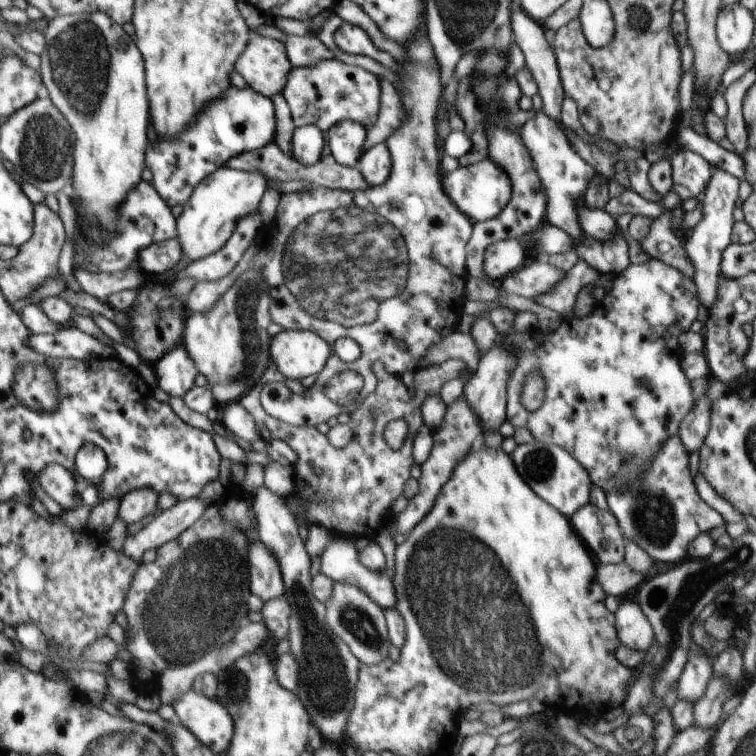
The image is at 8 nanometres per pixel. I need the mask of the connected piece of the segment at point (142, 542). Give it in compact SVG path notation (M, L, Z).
M198 497L177 501L170 510L163 510L161 514L148 519L146 526L134 536L128 535L124 540L123 553L133 558L134 562L142 563L147 550L156 551L166 542L177 538L206 512L208 506L208 502Z

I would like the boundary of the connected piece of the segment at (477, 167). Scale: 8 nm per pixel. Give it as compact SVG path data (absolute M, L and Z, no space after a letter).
M492 159L476 162L472 166L461 166L456 168L454 172L442 172L442 188L448 194L448 198L456 204L461 210L461 214L465 214L473 222L486 222L496 218L512 196L512 184L508 174L496 166Z

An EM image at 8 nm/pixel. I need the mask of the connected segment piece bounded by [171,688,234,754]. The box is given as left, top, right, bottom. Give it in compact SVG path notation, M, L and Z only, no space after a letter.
M193 688L182 692L174 704L176 719L214 754L224 754L234 734L234 721L225 706L210 700Z

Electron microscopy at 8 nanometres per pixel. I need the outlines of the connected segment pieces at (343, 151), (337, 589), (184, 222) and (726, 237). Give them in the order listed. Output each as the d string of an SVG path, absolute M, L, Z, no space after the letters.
M341 120L328 129L328 146L338 164L354 168L364 152L367 129L352 120Z
M334 581L332 596L328 602L324 603L324 606L326 606L326 623L331 632L334 632L338 639L346 642L360 663L374 666L389 657L391 642L386 618L384 618L384 609L376 602L372 602L364 590L352 584Z
M224 166L209 174L204 183L196 185L188 202L183 206L182 213L177 218L177 239L182 248L182 256L186 256L187 264L218 252L226 244L241 218L256 212L260 200L268 188L268 181L258 172L244 172Z
M716 170L706 185L704 198L702 198L702 220L690 230L692 233L685 240L685 249L694 265L692 277L697 288L699 303L706 310L714 304L718 296L718 280L720 280L721 260L728 245L732 243L731 232L735 223L732 211L738 200L738 187L741 180L737 180L731 174L723 170Z

